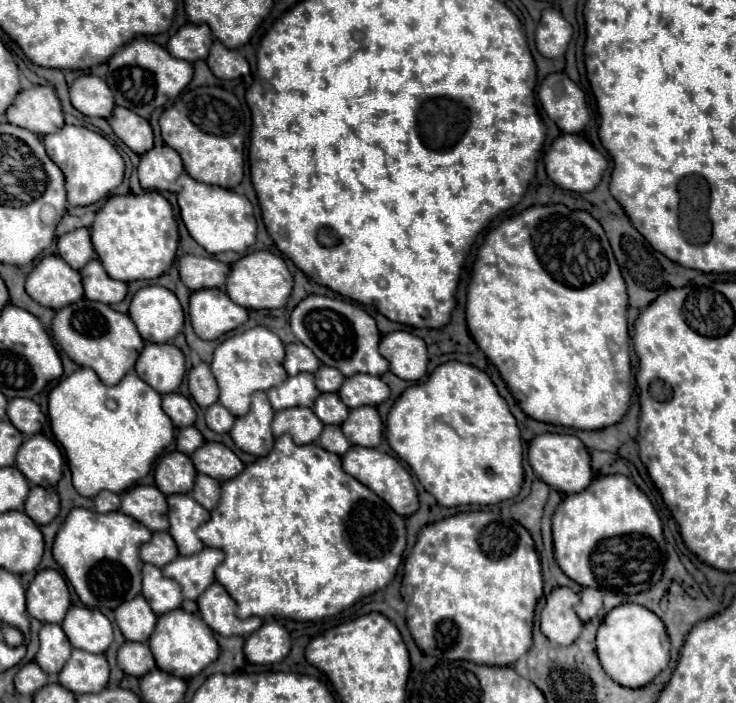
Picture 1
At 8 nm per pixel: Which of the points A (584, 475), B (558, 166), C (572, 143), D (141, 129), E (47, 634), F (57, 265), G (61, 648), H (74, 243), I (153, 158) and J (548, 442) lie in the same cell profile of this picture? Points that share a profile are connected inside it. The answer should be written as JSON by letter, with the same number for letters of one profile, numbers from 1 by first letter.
{"A":1,"B":2,"C":2,"D":3,"E":4,"F":5,"G":4,"H":6,"I":7,"J":1}

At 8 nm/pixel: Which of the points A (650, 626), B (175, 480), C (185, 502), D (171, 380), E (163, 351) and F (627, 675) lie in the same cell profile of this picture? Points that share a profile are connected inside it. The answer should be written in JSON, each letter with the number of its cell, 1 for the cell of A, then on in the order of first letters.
{"A":1,"B":2,"C":3,"D":4,"E":4,"F":1}

